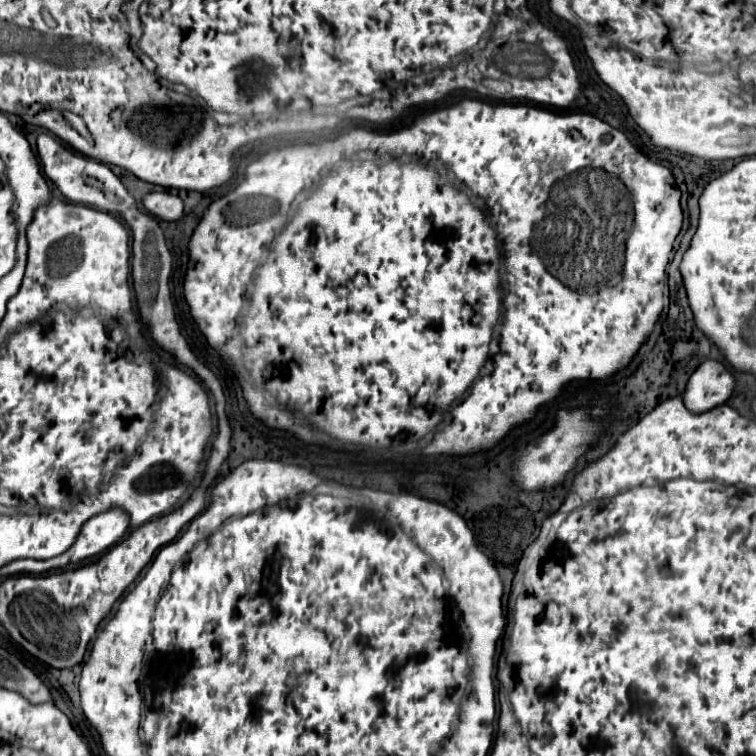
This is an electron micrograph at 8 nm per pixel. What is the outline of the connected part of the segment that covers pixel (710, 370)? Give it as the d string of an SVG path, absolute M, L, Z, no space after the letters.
M705 361L689 377L681 399L687 409L701 413L725 403L733 393L733 387L733 373L723 363Z

